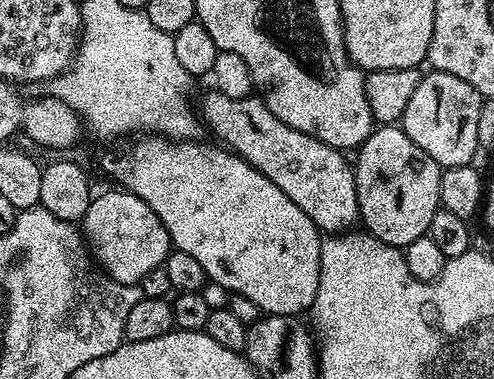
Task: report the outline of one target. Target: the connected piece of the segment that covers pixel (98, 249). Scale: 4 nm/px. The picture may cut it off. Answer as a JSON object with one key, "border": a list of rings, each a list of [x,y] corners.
{"border":[[[101,192],[92,197],[83,221],[87,247],[102,272],[120,284],[140,284],[143,274],[162,267],[171,253],[171,241],[163,222],[143,198],[134,192]]]}

